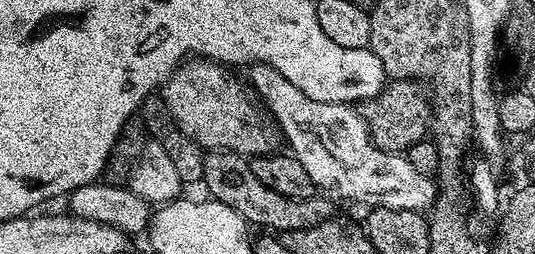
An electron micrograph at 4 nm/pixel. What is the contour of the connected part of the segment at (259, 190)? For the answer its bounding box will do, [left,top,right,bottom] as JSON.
[203,149,310,233]

